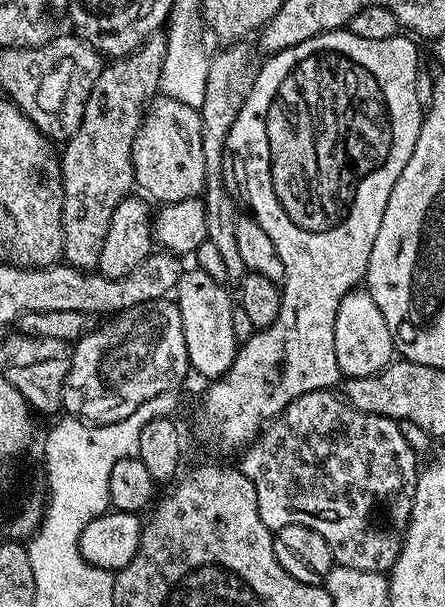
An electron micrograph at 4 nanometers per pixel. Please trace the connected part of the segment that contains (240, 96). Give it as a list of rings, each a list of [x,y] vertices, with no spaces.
[[[234,41],[223,49],[219,55],[215,54],[210,61],[208,69],[208,86],[204,89],[204,105],[198,111],[200,117],[200,146],[204,148],[204,165],[206,166],[206,185],[204,188],[204,206],[206,208],[206,237],[216,245],[220,252],[224,265],[226,266],[226,277],[230,281],[241,280],[242,276],[247,274],[244,265],[244,257],[240,257],[240,248],[236,241],[236,221],[240,217],[240,211],[234,204],[232,196],[226,192],[226,183],[222,180],[222,162],[228,159],[226,150],[226,138],[228,133],[232,133],[232,125],[236,125],[236,117],[240,117],[240,109],[244,109],[244,101],[248,101],[248,93],[252,93],[252,85],[258,76],[260,59],[254,56],[255,48],[249,47],[249,42]]]

